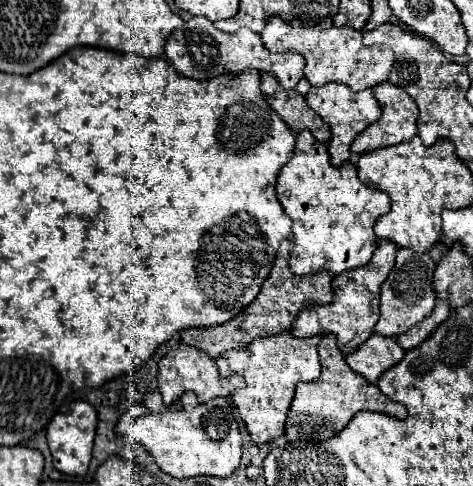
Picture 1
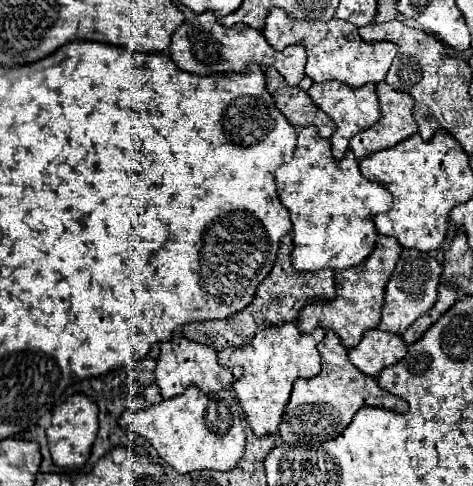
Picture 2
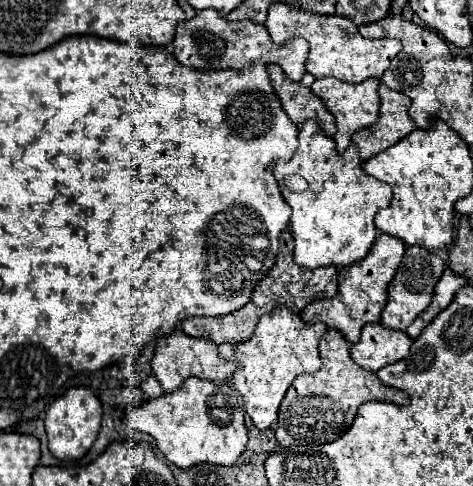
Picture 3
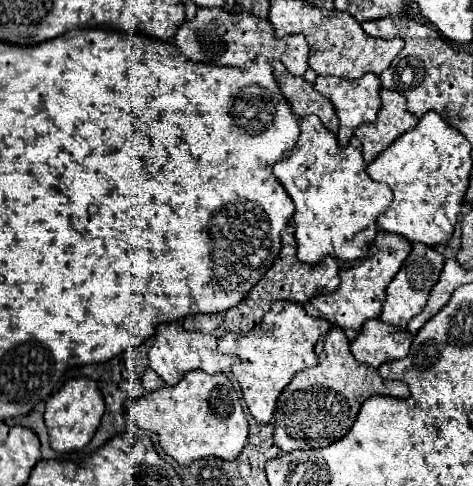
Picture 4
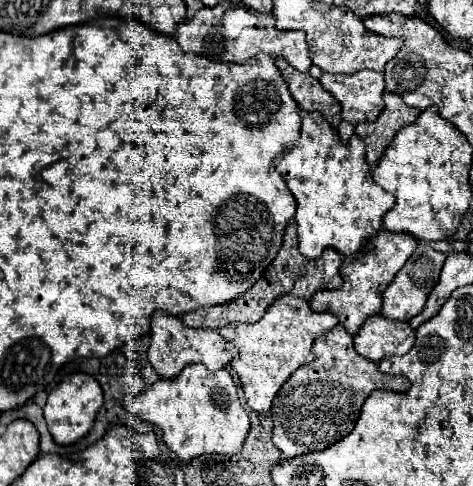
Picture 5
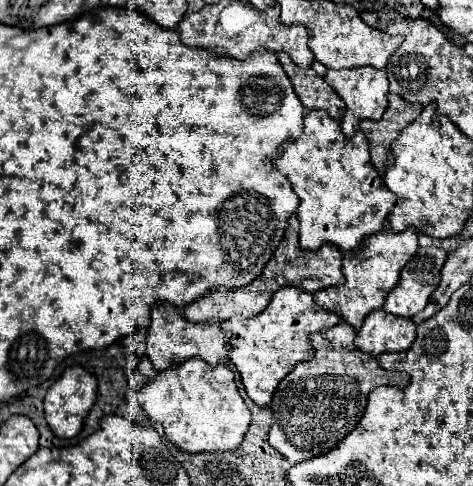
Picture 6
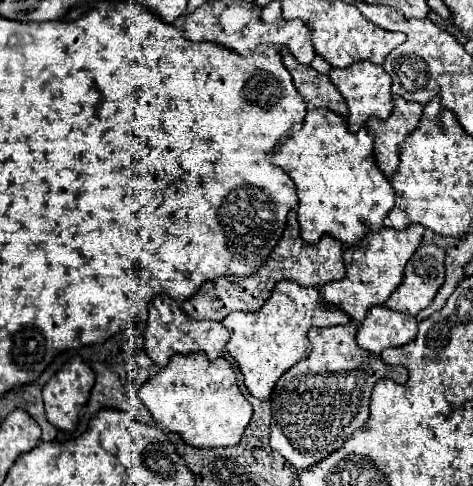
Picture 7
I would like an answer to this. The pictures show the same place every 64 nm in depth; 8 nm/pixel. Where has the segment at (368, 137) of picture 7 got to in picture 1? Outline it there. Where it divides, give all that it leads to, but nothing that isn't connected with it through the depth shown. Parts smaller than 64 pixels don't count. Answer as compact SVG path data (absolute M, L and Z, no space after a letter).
M308 130L298 134L296 146L294 146L294 156L278 174L276 196L278 196L284 212L294 222L292 224L294 248L290 252L290 272L296 276L316 274L322 270L330 272L330 274L340 274L340 272L368 264L368 260L372 258L372 254L376 250L376 234L374 234L372 226L378 216L382 216L390 210L388 194L362 184L352 162L344 162L340 168L334 168L330 164L326 144L318 142Z

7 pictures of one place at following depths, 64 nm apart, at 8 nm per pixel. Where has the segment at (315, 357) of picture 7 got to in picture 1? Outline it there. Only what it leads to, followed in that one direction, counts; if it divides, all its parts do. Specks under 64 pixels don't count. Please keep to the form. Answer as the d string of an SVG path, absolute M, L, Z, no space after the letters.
M326 334L318 344L318 354L322 362L322 374L316 382L300 382L286 420L286 440L326 440L338 434L354 414L368 410L388 414L392 418L406 418L406 408L388 400L376 384L360 378L356 372L350 372L350 366L344 360L344 354L336 346L336 338Z

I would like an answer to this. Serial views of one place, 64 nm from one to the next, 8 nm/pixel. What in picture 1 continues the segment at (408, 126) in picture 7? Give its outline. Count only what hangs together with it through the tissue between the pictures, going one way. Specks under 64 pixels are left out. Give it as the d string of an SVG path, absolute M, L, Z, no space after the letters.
M382 82L382 84L376 84L372 88L380 108L382 108L382 116L372 124L368 126L362 134L356 136L356 140L352 142L352 154L362 154L362 152L368 152L368 150L376 150L376 148L384 148L384 146L394 146L394 144L400 144L404 140L410 140L418 134L418 128L416 128L416 120L418 120L418 106L416 102L398 86L390 84L390 82Z

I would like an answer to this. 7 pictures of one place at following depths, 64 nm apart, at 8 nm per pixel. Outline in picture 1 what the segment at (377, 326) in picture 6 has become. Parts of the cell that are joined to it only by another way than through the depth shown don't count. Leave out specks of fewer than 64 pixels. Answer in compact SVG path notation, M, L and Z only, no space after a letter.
M372 334L356 352L346 356L346 364L368 382L376 382L388 368L396 366L404 358L404 350L394 338Z

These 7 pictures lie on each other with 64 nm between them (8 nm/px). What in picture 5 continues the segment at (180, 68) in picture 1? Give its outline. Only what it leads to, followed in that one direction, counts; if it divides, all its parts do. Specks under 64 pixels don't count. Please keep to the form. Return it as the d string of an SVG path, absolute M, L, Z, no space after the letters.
M224 2L214 8L200 8L194 18L184 20L178 24L178 30L174 34L176 42L184 52L200 54L208 60L216 62L234 62L244 64L250 60L264 60L264 56L272 56L274 60L278 57L284 58L294 70L308 72L312 66L312 60L308 56L308 44L304 32L276 32L276 20L272 14L258 14L250 12L244 6L228 6L224 10Z

